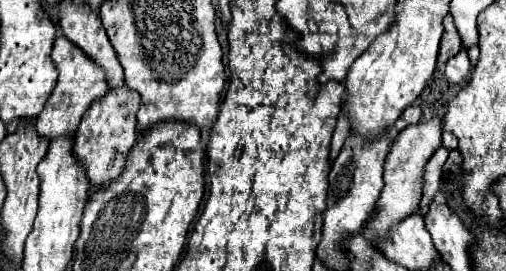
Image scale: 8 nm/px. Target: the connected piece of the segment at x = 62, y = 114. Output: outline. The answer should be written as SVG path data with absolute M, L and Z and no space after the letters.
M59 36L55 40L53 58L55 58L55 66L59 70L57 86L51 92L43 112L37 116L37 132L49 140L63 136L63 134L73 134L81 122L81 116L93 104L93 100L105 96L105 92L109 90L107 76L101 70L101 66L97 66L79 46L69 42L65 36Z

